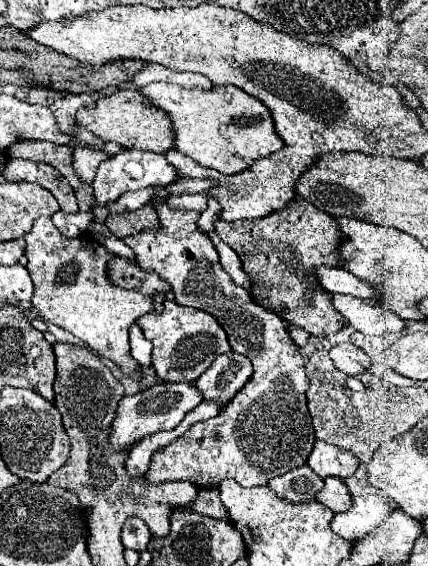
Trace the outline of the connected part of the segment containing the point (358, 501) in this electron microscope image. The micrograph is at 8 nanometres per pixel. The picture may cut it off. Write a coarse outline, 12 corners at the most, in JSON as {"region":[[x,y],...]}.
{"region":[[385,496],[355,498],[331,528],[353,542],[381,526],[393,508]]}

